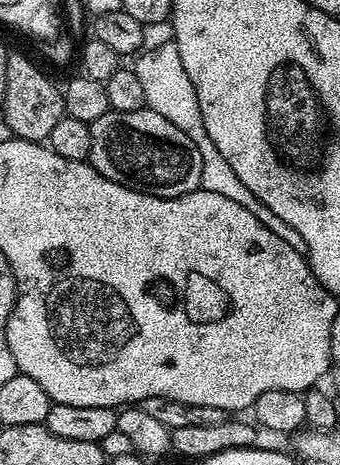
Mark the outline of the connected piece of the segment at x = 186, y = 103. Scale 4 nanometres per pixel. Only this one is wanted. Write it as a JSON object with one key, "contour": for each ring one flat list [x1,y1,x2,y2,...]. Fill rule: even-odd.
{"contour":[[173,40,169,41,164,43,163,47,142,52,137,59,135,70,140,86,143,87,146,106,155,110,159,115,163,115,163,119,171,119,171,123,175,123,175,127,179,127,179,131,183,131,183,135,187,135,187,139,191,139,191,143,195,143,195,147,199,147,199,155,203,159,201,188,215,191,215,195,224,195,227,199,239,203,239,207,247,207,247,211,251,211,251,215,255,215,255,219,259,219,259,223,263,223,263,227,267,227,267,231,279,235,279,239,283,239,283,243,288,243,293,250,308,254,309,248,307,243,303,243,303,235,299,235,299,231,295,231,295,227,283,223,283,219,279,219,275,215,275,211,271,211,271,207,267,207,258,197,251,195,251,191,247,187,243,187,239,175,235,175,235,171,231,171,231,163,227,163,227,159,223,159,219,147,215,147,215,143,211,143,211,135,207,135,207,127,203,127,203,111,199,111,199,99,195,99,195,87,191,87,191,79,187,79,187,71,183,71,177,44]]}

